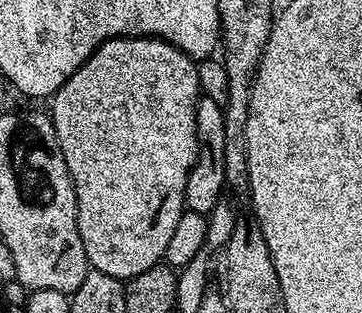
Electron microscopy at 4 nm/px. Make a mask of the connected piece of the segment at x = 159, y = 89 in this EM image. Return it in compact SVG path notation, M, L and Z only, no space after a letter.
M113 38L52 95L48 113L68 164L78 205L78 231L87 263L113 278L129 280L166 257L168 240L186 204L186 185L198 155L198 66L163 38Z

